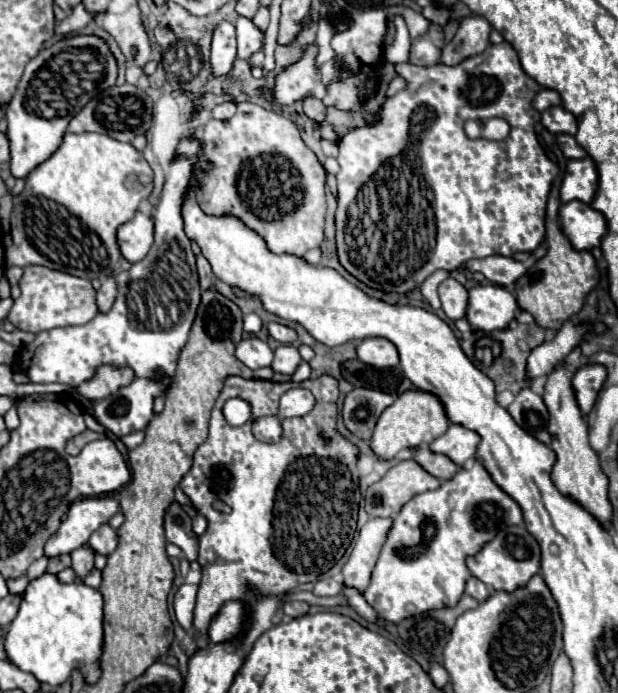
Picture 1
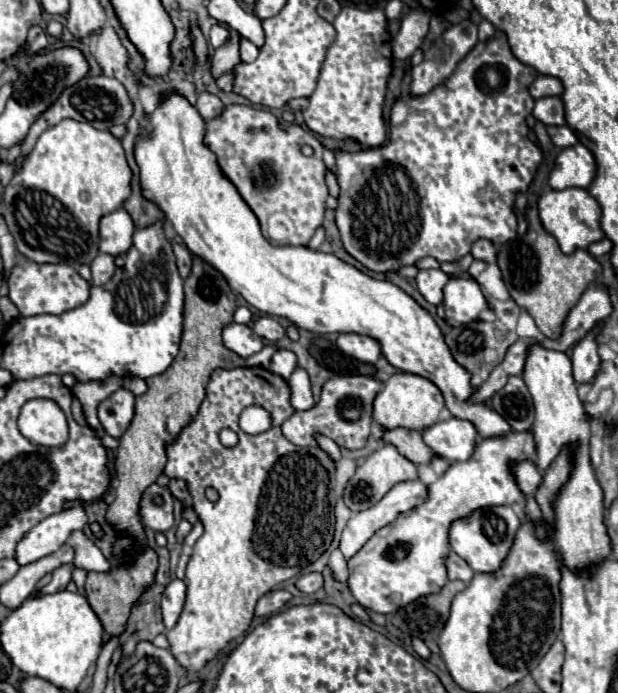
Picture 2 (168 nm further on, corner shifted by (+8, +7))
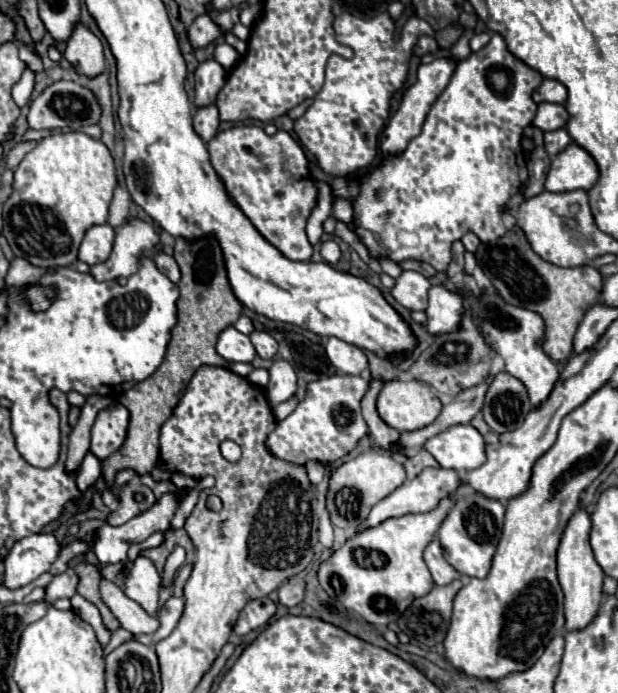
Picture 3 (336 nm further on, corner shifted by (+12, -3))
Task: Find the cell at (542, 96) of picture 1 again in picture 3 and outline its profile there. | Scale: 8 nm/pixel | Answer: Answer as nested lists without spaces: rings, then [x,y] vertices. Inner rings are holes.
[[[544,79],[542,85],[532,93],[532,99],[536,103],[564,103],[566,101],[566,87],[560,81]]]

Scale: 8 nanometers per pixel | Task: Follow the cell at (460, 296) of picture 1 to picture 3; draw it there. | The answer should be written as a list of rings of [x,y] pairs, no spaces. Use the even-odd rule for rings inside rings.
[[[402,271],[392,289],[394,299],[410,311],[426,311],[430,281],[416,271]]]

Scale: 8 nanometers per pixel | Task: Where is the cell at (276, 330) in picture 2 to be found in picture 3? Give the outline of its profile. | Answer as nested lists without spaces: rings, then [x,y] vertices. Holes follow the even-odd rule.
[[[252,331],[250,333],[250,341],[252,341],[256,353],[262,359],[272,359],[276,355],[276,351],[278,351],[276,339],[270,333],[266,333],[266,331]]]

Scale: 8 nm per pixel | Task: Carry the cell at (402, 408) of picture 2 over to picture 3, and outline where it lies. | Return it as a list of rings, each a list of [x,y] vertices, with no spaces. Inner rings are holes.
[[[388,381],[376,399],[376,409],[384,423],[404,433],[428,427],[428,423],[440,413],[442,405],[426,383]]]

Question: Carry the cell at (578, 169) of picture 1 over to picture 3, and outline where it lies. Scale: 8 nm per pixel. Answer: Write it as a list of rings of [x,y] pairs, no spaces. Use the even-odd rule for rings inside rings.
[[[570,143],[562,153],[558,153],[546,175],[546,189],[552,193],[562,191],[588,191],[598,179],[596,161],[588,151]]]

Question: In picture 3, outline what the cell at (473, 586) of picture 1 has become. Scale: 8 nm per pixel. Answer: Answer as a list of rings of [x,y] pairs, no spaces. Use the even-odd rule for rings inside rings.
[[[432,541],[426,547],[424,561],[426,561],[436,585],[448,585],[448,583],[452,583],[452,579],[462,579],[462,575],[444,559],[442,547],[440,547],[438,541]]]

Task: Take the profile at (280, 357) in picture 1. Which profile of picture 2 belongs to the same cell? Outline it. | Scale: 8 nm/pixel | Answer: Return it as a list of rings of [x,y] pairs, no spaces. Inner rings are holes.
[[[278,349],[270,361],[268,367],[274,375],[280,375],[282,379],[290,379],[292,371],[296,369],[296,355],[288,349]]]

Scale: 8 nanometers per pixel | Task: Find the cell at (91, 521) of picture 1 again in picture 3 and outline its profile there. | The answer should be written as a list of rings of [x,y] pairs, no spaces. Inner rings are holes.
[[[36,533],[16,541],[4,559],[4,585],[10,589],[28,585],[50,569],[58,551],[60,543],[52,533]]]

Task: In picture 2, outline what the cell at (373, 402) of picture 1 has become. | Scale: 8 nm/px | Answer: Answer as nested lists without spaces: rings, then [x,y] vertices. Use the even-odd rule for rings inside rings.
[[[335,373],[322,385],[320,401],[308,411],[294,411],[294,415],[282,423],[282,433],[298,447],[316,447],[316,435],[324,435],[344,449],[362,449],[370,435],[372,403],[380,389],[382,383],[370,375]]]

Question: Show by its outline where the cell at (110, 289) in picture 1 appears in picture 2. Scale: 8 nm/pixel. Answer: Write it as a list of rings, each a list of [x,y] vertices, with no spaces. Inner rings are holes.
[[[100,253],[92,261],[92,265],[90,265],[92,267],[92,285],[104,285],[112,277],[112,273],[116,269],[114,261],[116,259],[112,255],[104,255],[104,253]]]

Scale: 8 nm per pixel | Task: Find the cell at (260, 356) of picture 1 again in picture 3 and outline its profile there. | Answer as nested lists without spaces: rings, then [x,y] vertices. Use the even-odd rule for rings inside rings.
[[[228,327],[220,333],[216,351],[230,363],[252,363],[256,357],[256,349],[250,343],[250,337],[236,331],[234,327]]]

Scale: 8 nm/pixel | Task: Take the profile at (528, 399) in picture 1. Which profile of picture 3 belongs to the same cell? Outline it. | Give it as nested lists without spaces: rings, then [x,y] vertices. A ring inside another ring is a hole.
[[[502,371],[494,377],[486,393],[482,415],[488,427],[500,435],[516,431],[524,423],[530,409],[526,387],[516,377]]]

